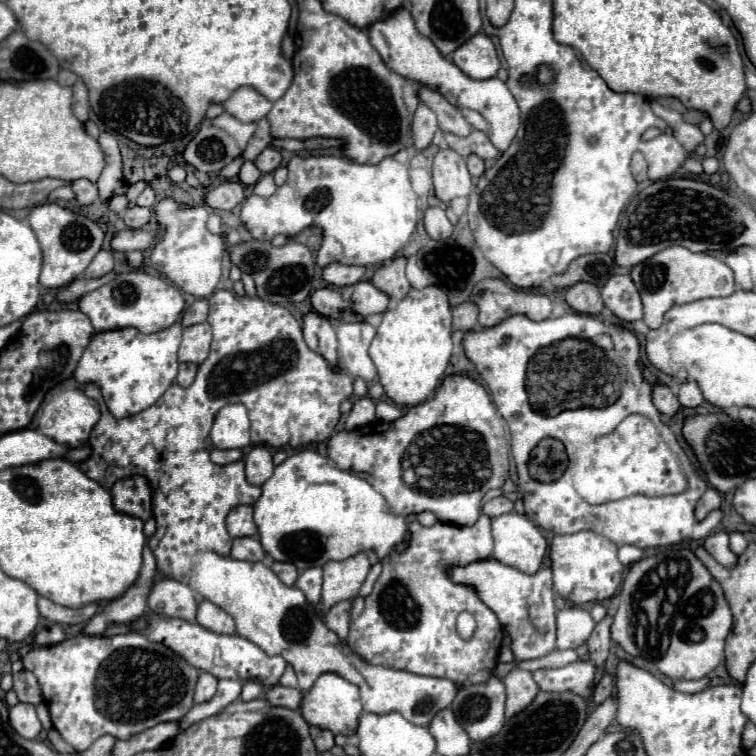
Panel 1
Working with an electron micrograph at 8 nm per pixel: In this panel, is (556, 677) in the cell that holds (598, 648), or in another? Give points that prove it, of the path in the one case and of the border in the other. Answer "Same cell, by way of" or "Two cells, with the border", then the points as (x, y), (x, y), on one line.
Two cells, with the border (587, 658), (596, 668), (594, 685), (597, 685), (608, 671)

